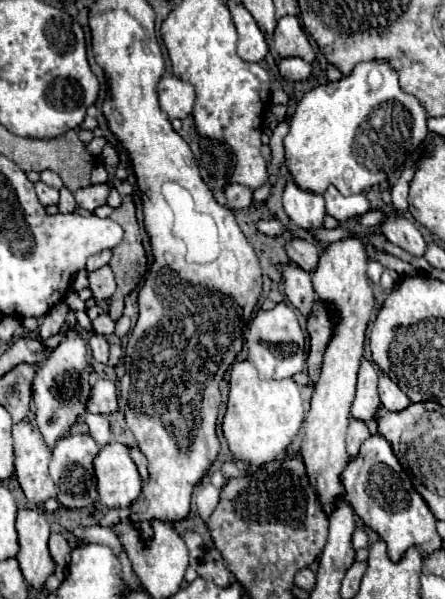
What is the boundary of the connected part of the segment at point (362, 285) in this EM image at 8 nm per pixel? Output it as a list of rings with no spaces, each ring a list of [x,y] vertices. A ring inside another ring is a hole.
[[[350,237],[330,243],[328,249],[320,255],[316,271],[310,275],[318,299],[322,299],[322,303],[330,303],[330,307],[334,307],[334,315],[338,315],[338,327],[334,327],[334,339],[330,339],[324,351],[322,373],[312,395],[312,407],[300,433],[300,455],[308,475],[312,477],[312,485],[320,497],[320,503],[334,503],[344,491],[340,481],[340,475],[348,465],[344,437],[356,393],[356,373],[364,353],[366,325],[374,309],[374,295],[366,277],[366,265],[368,255],[364,243]]]

